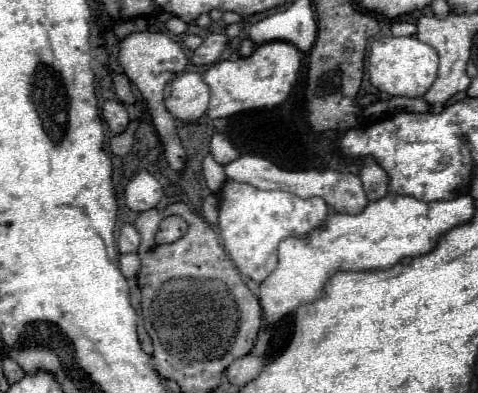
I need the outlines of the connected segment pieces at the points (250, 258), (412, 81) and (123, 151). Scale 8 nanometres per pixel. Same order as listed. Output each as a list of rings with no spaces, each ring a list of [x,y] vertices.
[[[226,180],[220,192],[220,238],[222,244],[240,270],[240,274],[262,282],[278,266],[278,244],[290,236],[308,236],[312,230],[324,226],[328,206],[322,198],[298,198],[290,192],[258,190],[256,186]]]
[[[378,38],[370,46],[370,82],[376,90],[388,96],[424,96],[438,72],[438,54],[432,46],[426,46],[418,38]]]
[[[132,120],[130,126],[126,128],[126,132],[122,132],[122,134],[118,134],[118,136],[112,138],[112,152],[114,152],[116,156],[126,156],[126,154],[130,152],[136,128],[138,128],[138,120]]]

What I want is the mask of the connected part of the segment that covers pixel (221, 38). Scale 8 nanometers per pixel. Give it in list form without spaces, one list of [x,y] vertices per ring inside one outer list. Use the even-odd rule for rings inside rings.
[[[210,34],[210,36],[202,42],[202,46],[192,52],[194,64],[202,66],[202,64],[212,64],[212,62],[216,62],[216,60],[220,58],[222,50],[228,46],[228,42],[230,42],[230,38],[228,38],[226,34]]]

